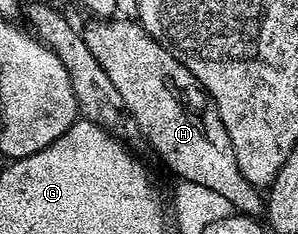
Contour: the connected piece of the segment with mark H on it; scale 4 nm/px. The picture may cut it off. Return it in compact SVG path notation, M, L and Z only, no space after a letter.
M100 17L88 28L83 28L84 44L98 57L98 65L106 69L106 77L110 77L114 89L126 101L126 109L134 117L136 130L150 146L156 150L156 155L173 171L177 180L194 185L203 185L230 201L233 210L239 214L258 217L263 214L266 201L259 188L246 181L238 169L238 161L234 157L234 145L230 145L230 137L226 133L226 125L222 125L222 117L214 105L214 101L186 69L171 53L162 46L145 27L140 26L135 18L120 19L121 17Z

